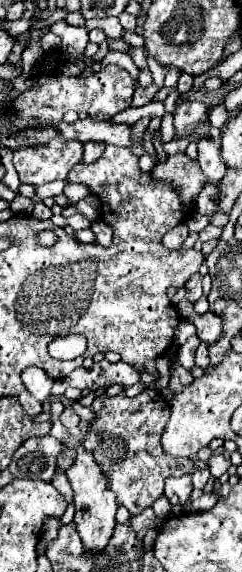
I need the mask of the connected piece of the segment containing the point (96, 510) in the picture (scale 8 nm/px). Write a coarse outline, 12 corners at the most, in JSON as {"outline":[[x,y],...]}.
{"outline":[[77,450],[67,478],[87,550],[103,550],[119,508],[95,456]]}

